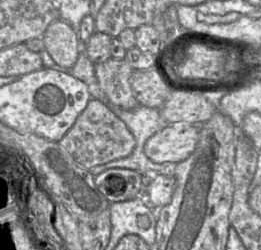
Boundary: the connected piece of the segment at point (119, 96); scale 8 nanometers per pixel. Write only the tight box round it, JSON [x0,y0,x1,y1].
[94,58,139,110]

